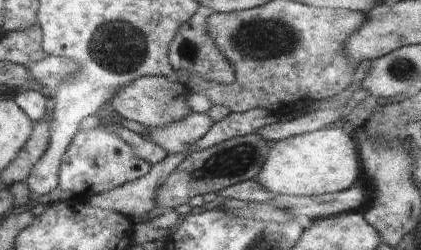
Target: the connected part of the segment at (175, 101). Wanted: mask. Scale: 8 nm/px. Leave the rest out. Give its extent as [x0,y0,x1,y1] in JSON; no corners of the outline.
[108,76,192,127]

